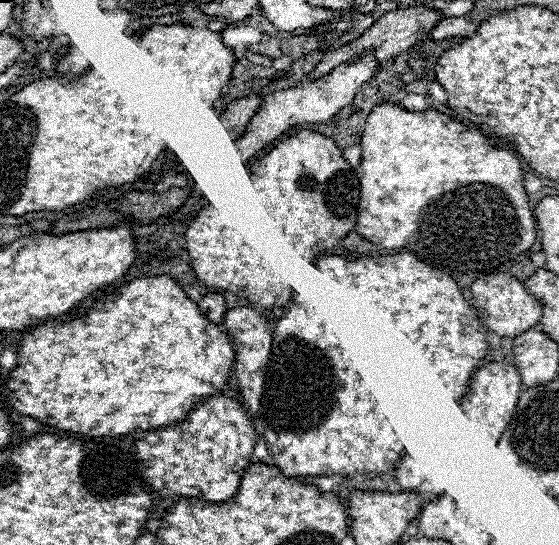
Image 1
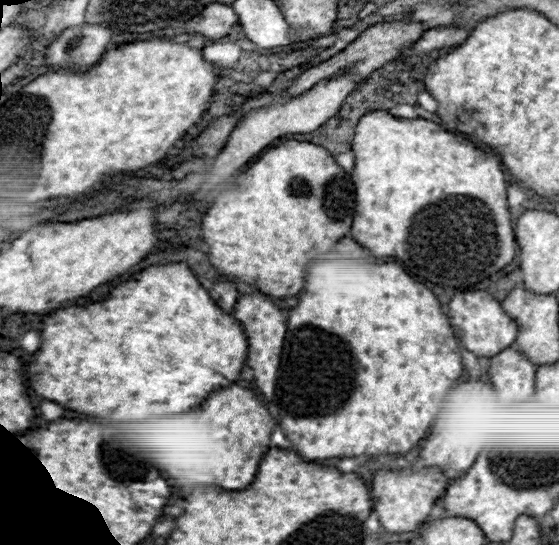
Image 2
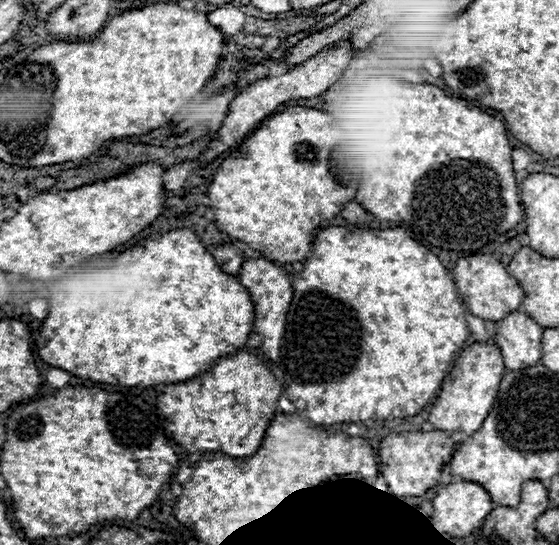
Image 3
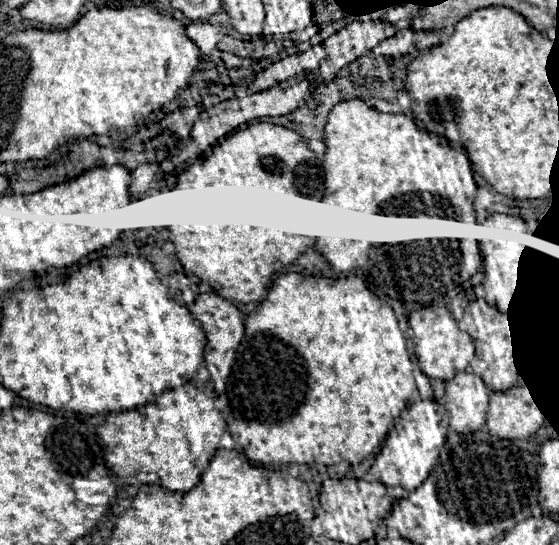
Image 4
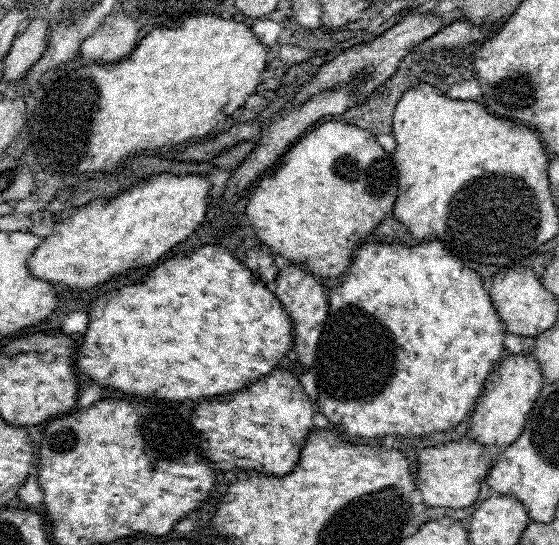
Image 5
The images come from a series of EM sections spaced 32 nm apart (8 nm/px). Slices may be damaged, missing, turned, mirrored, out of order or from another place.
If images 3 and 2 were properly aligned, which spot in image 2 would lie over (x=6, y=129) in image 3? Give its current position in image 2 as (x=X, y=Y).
(x=2, y=162)

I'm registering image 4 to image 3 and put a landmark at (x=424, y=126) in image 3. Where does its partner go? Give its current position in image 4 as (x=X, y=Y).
(x=390, y=156)

